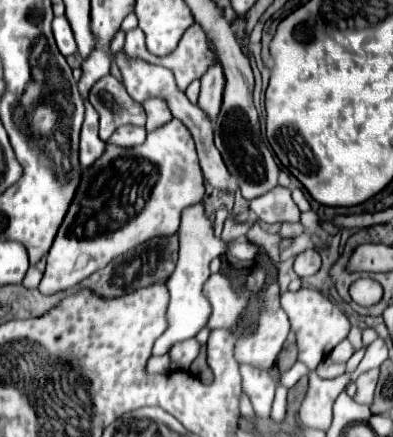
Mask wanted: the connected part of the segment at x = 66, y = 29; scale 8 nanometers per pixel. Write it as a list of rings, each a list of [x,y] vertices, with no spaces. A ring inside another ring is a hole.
[[[55,17],[53,19],[53,35],[55,35],[55,41],[57,41],[57,47],[59,47],[61,55],[69,57],[77,51],[77,43],[75,43],[71,25],[65,17]]]

